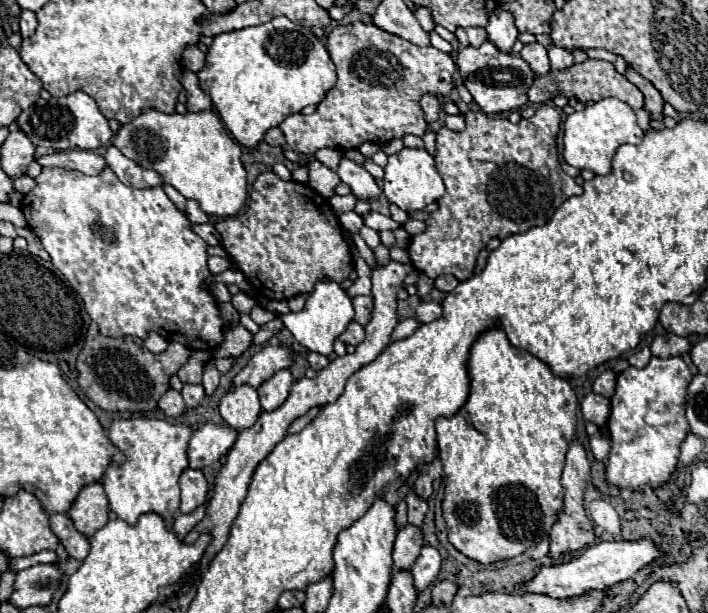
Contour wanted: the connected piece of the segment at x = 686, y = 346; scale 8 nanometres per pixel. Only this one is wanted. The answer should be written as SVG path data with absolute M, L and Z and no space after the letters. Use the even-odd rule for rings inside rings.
M664 333L664 335L654 337L650 349L652 349L654 357L666 359L666 357L674 357L674 355L682 355L682 353L690 351L690 341L680 335L674 335L674 333Z

